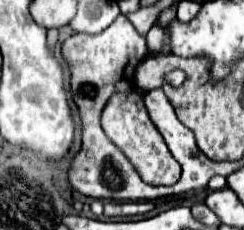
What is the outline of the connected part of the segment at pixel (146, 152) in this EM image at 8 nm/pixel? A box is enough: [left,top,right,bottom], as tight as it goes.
[101,90,181,186]

